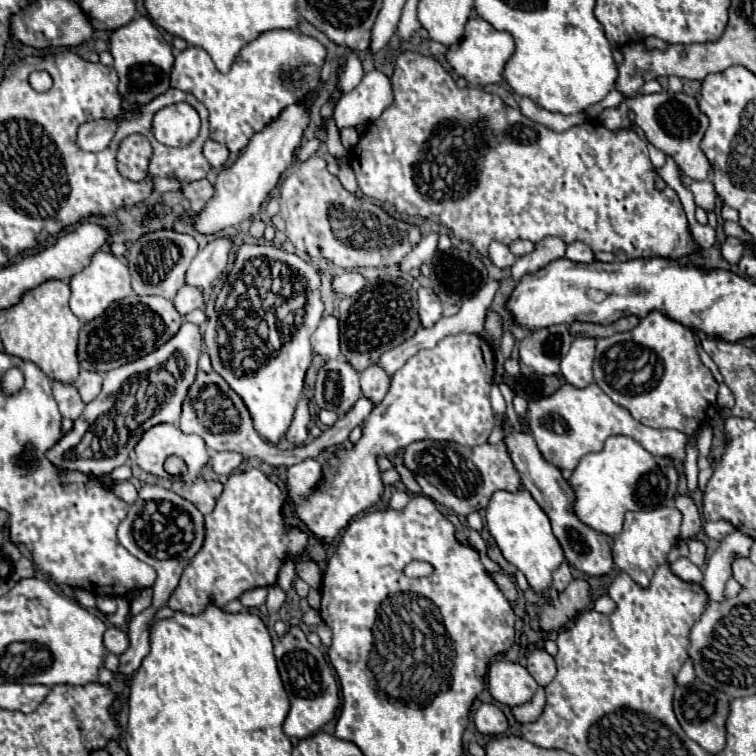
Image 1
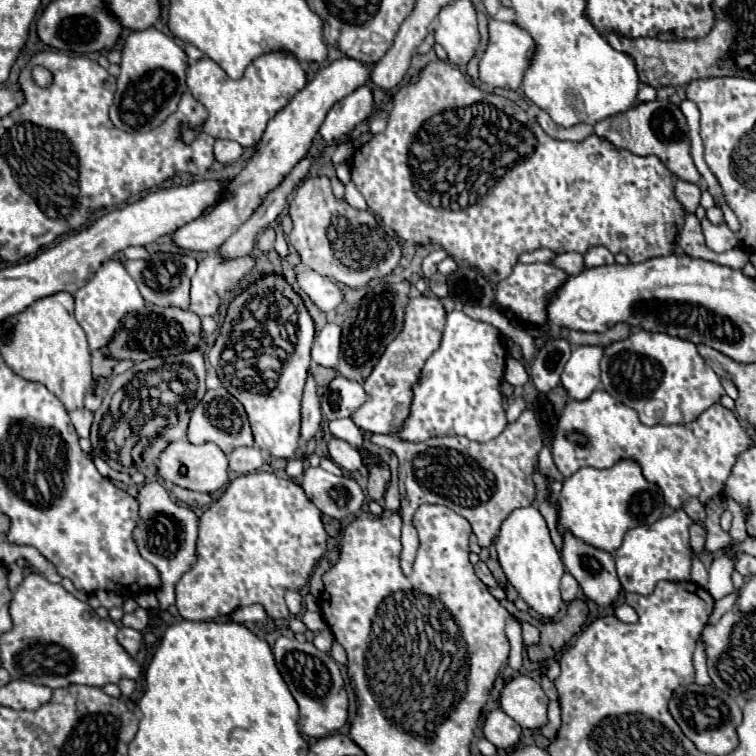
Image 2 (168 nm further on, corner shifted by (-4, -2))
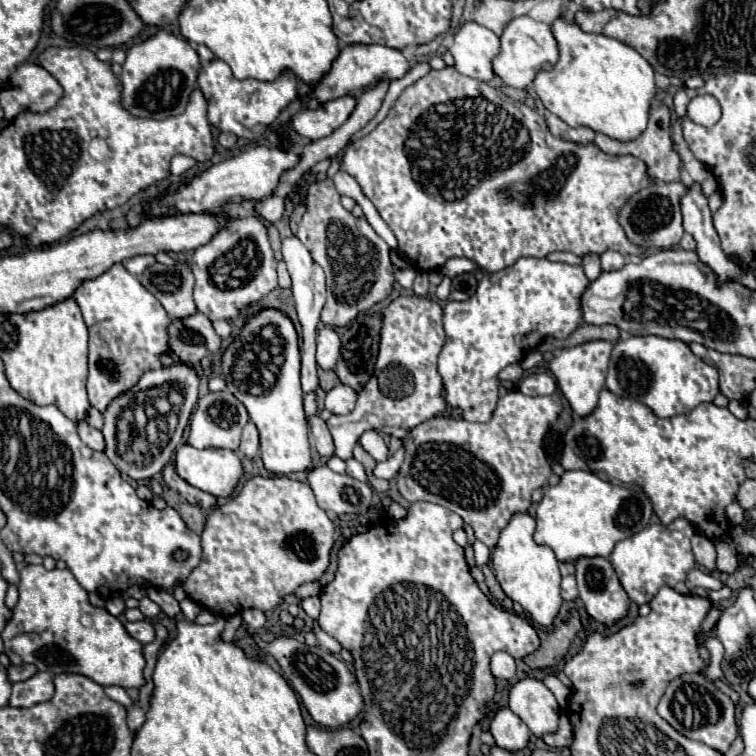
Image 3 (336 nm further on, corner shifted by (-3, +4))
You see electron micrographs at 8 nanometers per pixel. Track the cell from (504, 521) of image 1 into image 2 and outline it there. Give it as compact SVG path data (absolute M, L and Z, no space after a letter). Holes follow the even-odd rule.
M534 504L528 508L516 508L514 512L510 512L510 516L500 526L500 532L496 538L496 550L498 550L498 560L506 578L518 590L520 598L524 598L526 604L532 610L536 610L542 618L556 616L562 604L560 578L564 574L564 564L562 564L560 552L556 550L550 538L546 520Z

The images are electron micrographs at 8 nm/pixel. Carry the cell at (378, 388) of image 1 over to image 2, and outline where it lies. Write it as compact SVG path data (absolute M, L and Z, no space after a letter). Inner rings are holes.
M422 294L408 302L404 314L404 330L396 340L388 344L380 362L374 366L372 374L364 382L364 390L368 398L352 416L356 426L364 428L366 432L382 432L382 434L388 434L396 430L396 426L400 426L412 402L412 386L418 380L420 368L424 366L426 358L440 346L444 322L446 322L446 310L436 296ZM396 410L402 410L400 416Z

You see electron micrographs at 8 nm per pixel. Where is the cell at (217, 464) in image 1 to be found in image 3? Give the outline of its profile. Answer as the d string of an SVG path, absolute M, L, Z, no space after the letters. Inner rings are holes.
M247 422L247 426L243 428L243 438L241 438L241 446L239 452L247 458L253 458L259 452L259 434L253 422Z

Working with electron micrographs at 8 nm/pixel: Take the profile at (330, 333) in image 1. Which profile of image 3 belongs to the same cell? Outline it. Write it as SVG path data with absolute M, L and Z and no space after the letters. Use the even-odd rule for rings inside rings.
M325 326L317 332L317 364L323 370L333 370L339 358L339 334L335 328Z

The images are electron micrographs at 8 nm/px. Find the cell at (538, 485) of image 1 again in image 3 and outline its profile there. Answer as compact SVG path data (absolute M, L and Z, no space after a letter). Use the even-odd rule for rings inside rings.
M581 558L575 564L577 568L577 586L579 586L579 598L583 600L583 606L587 614L597 620L603 626L613 626L621 618L627 616L629 612L629 598L627 592L623 590L611 562L607 558Z

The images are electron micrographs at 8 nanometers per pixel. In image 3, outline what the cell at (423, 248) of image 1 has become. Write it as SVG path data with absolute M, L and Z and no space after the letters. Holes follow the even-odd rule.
M451 258L447 260L447 264L441 268L441 274L443 276L449 276L449 278L455 278L459 274L465 274L465 272L477 272L481 270L475 262L467 260L467 258Z

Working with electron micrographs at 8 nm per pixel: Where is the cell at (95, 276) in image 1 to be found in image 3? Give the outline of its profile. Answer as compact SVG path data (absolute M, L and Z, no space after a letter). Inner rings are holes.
M115 264L95 280L81 284L73 298L89 328L89 402L103 412L119 394L133 388L147 370L163 366L159 358L169 352L167 326L171 318L161 302L123 264Z

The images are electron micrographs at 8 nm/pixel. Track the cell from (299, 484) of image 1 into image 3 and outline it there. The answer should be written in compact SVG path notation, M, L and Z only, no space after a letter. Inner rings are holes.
M319 466L309 472L309 486L317 498L317 504L327 510L341 514L367 514L373 504L371 486L347 476L335 474L327 466Z

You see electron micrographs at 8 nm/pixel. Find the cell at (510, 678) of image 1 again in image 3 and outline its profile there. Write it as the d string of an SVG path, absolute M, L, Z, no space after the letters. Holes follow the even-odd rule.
M535 678L519 680L509 692L509 708L527 724L535 736L555 734L559 724L559 704L553 692Z

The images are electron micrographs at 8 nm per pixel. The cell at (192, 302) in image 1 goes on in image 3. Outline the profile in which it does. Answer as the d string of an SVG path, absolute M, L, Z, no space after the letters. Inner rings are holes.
M259 216L229 220L193 254L195 304L211 320L235 320L277 288L277 260L269 246L267 226Z

